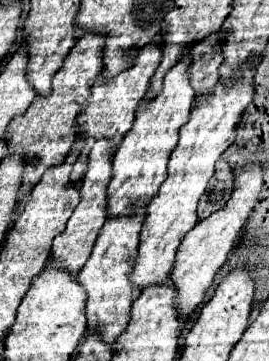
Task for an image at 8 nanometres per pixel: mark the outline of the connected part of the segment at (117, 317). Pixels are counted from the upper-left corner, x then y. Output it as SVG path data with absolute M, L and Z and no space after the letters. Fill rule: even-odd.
M139 209L137 215L133 217L113 217L107 219L103 225L95 247L93 255L85 263L85 267L79 273L79 283L85 287L87 293L87 303L85 303L85 313L87 313L87 327L91 333L97 333L99 339L107 345L113 345L117 337L123 333L129 321L129 309L139 291L129 281L135 257L137 257L137 247L139 247L139 231L141 223L145 219L145 211Z

